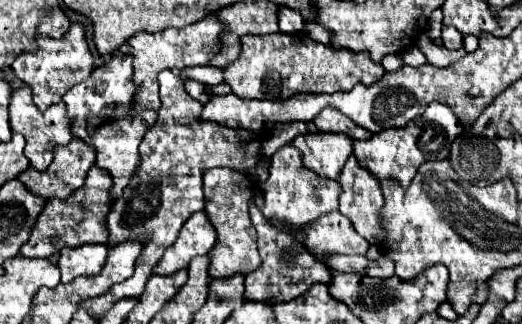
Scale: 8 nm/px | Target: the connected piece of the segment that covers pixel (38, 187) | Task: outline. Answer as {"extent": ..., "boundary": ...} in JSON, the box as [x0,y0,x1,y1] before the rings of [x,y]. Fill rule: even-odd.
{"extent":[17,137,95,199],"boundary":[[[73,137],[69,145],[65,147],[55,147],[53,149],[53,161],[45,171],[35,171],[33,167],[25,169],[17,179],[33,193],[39,195],[43,199],[51,199],[51,197],[59,197],[59,199],[67,199],[73,191],[77,191],[77,187],[81,187],[81,183],[85,183],[85,175],[89,171],[89,167],[93,167],[95,163],[95,155],[93,155],[93,147],[87,145],[85,141]]]}

